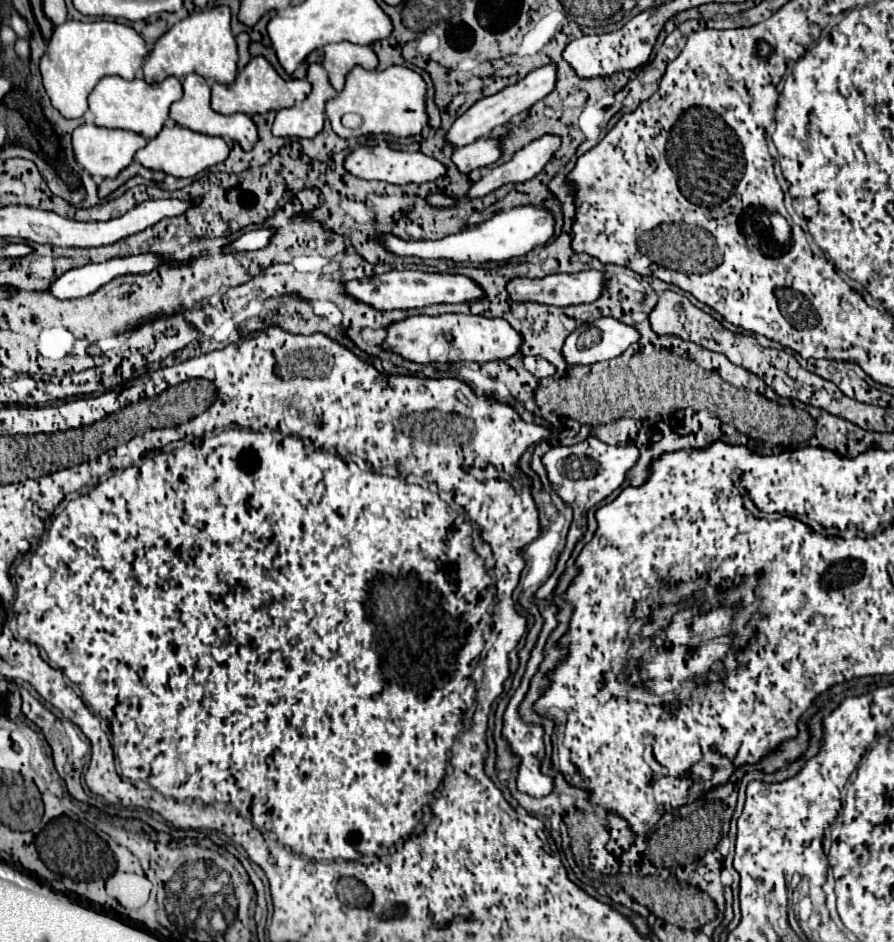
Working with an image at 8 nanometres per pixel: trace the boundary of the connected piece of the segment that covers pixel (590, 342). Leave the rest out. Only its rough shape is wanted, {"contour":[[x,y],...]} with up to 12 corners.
{"contour":[[606,316],[582,324],[564,344],[568,364],[610,360],[640,332]]}

